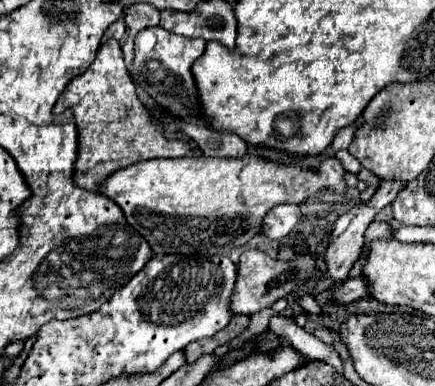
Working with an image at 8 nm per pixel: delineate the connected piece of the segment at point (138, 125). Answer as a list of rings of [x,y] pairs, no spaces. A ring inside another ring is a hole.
[[[110,38],[106,44],[102,44],[98,54],[96,54],[96,60],[88,66],[88,70],[68,84],[68,88],[64,90],[64,94],[60,96],[60,100],[54,106],[54,114],[60,114],[64,110],[74,112],[74,122],[78,128],[78,158],[76,158],[76,166],[74,166],[74,182],[80,188],[98,192],[98,184],[102,180],[106,180],[112,172],[126,168],[130,164],[136,164],[140,160],[176,158],[176,156],[190,156],[192,154],[192,150],[182,140],[166,140],[160,134],[160,130],[154,126],[148,110],[144,108],[144,104],[136,96],[136,86],[128,76],[120,44],[114,38]]]

